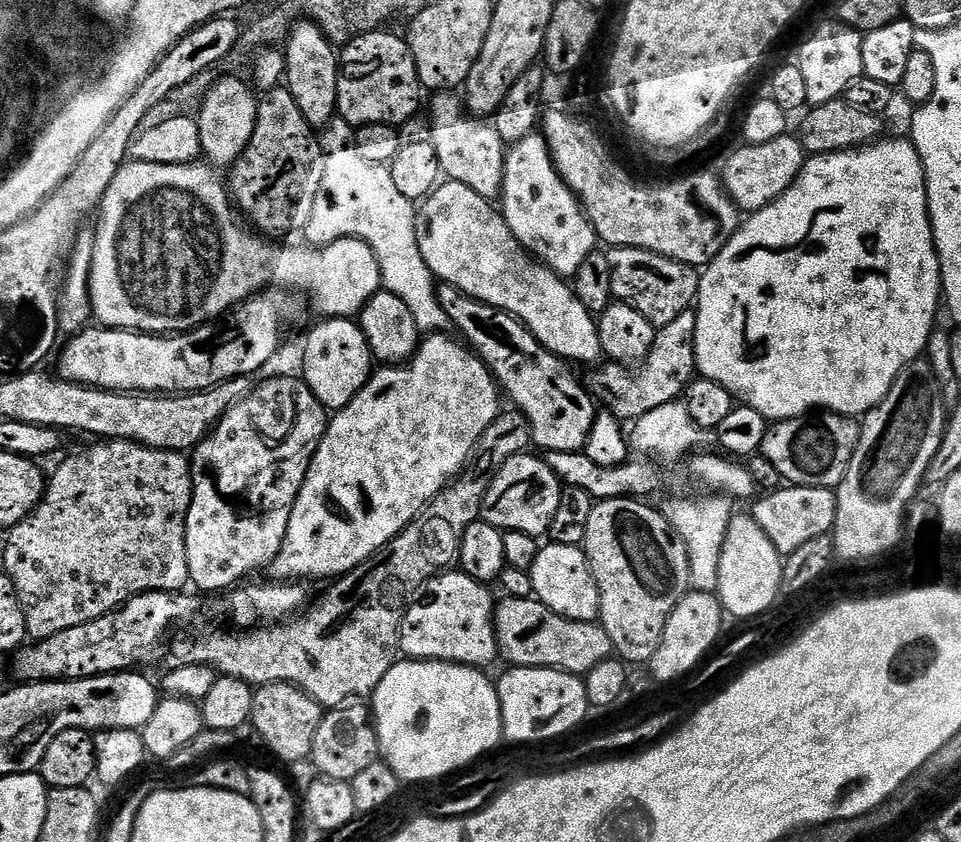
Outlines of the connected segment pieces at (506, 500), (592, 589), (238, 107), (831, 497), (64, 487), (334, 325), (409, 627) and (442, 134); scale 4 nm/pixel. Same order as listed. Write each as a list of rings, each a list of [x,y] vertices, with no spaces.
[[[521,454],[503,461],[495,469],[492,484],[486,490],[480,519],[504,532],[521,532],[537,538],[547,537],[550,522],[558,511],[562,491],[559,478],[550,470],[547,459]]]
[[[545,543],[537,551],[536,560],[530,569],[532,578],[532,596],[541,600],[554,614],[565,616],[567,620],[596,622],[600,618],[600,595],[590,570],[588,556],[583,547],[562,546]]]
[[[228,76],[225,80],[224,77],[217,79],[216,83],[204,93],[198,113],[200,147],[206,160],[208,156],[210,163],[231,166],[246,150],[254,134],[258,103],[257,93],[249,88],[242,81]]]
[[[781,486],[775,490],[769,491],[767,494],[761,495],[755,503],[756,502],[757,504],[750,509],[750,515],[758,522],[758,526],[762,526],[762,530],[766,530],[766,536],[770,538],[770,542],[774,544],[781,554],[787,554],[798,550],[798,546],[806,546],[806,542],[810,542],[810,538],[829,535],[837,521],[836,493],[831,488]]]
[[[104,440],[96,442],[85,452],[76,452],[60,464],[56,473],[51,473],[44,489],[40,505],[22,522],[7,529],[8,545],[4,548],[3,571],[14,582],[22,610],[26,618],[26,630],[33,641],[39,642],[60,634],[74,626],[102,618],[109,612],[121,609],[128,600],[144,592],[179,593],[189,587],[188,567],[186,566],[186,514],[192,501],[192,466],[189,457],[183,452],[167,452],[161,448],[147,448],[145,444],[135,444],[133,440]]]
[[[324,318],[304,340],[302,379],[318,402],[335,414],[344,409],[366,386],[374,371],[374,357],[359,323],[352,318]]]
[[[448,570],[433,580],[427,580],[418,593],[418,599],[409,603],[405,611],[400,627],[400,652],[413,660],[445,660],[451,664],[465,664],[467,668],[487,669],[487,664],[498,660],[494,599],[488,591],[485,585],[459,570]]]
[[[436,94],[430,115],[430,142],[438,154],[440,171],[448,180],[470,186],[474,194],[495,201],[504,181],[506,145],[498,130],[469,112],[465,101],[456,94]]]

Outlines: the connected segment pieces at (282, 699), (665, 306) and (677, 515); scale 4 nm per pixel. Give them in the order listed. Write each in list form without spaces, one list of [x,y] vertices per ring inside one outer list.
[[[261,684],[252,698],[251,723],[256,728],[256,736],[264,739],[265,746],[288,764],[307,761],[311,757],[321,715],[322,705],[292,684]]]
[[[608,248],[610,290],[617,301],[634,306],[642,318],[649,320],[656,329],[662,329],[678,314],[689,311],[700,295],[701,273],[687,264],[679,264],[665,256],[641,248]]]
[[[719,494],[700,495],[704,496],[684,496],[681,500],[672,500],[668,505],[663,505],[662,511],[688,555],[688,583],[691,591],[715,593],[723,542],[734,515],[733,501]]]

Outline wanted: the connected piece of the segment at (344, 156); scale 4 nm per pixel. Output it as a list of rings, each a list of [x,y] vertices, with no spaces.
[[[333,118],[319,137],[320,148],[324,151],[324,173],[318,198],[314,198],[314,210],[310,213],[310,222],[306,222],[303,239],[312,246],[333,244],[336,240],[365,240],[380,267],[380,282],[383,291],[394,294],[406,302],[414,322],[418,322],[421,333],[444,334],[452,328],[450,318],[440,309],[437,296],[437,281],[433,269],[424,261],[424,252],[420,249],[420,236],[416,233],[416,208],[413,201],[404,197],[394,186],[394,178],[389,165],[378,162],[366,162],[356,149],[356,128],[339,118]]]

